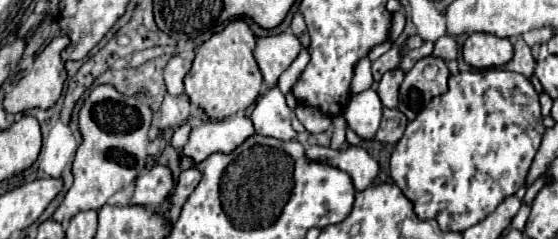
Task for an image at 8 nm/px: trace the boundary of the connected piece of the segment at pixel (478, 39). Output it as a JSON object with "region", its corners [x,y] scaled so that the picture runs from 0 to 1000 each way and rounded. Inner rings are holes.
{"region":[[[844,142],[830,184],[830,243],[848,285],[887,285],[916,251],[919,192],[884,142]]]}

